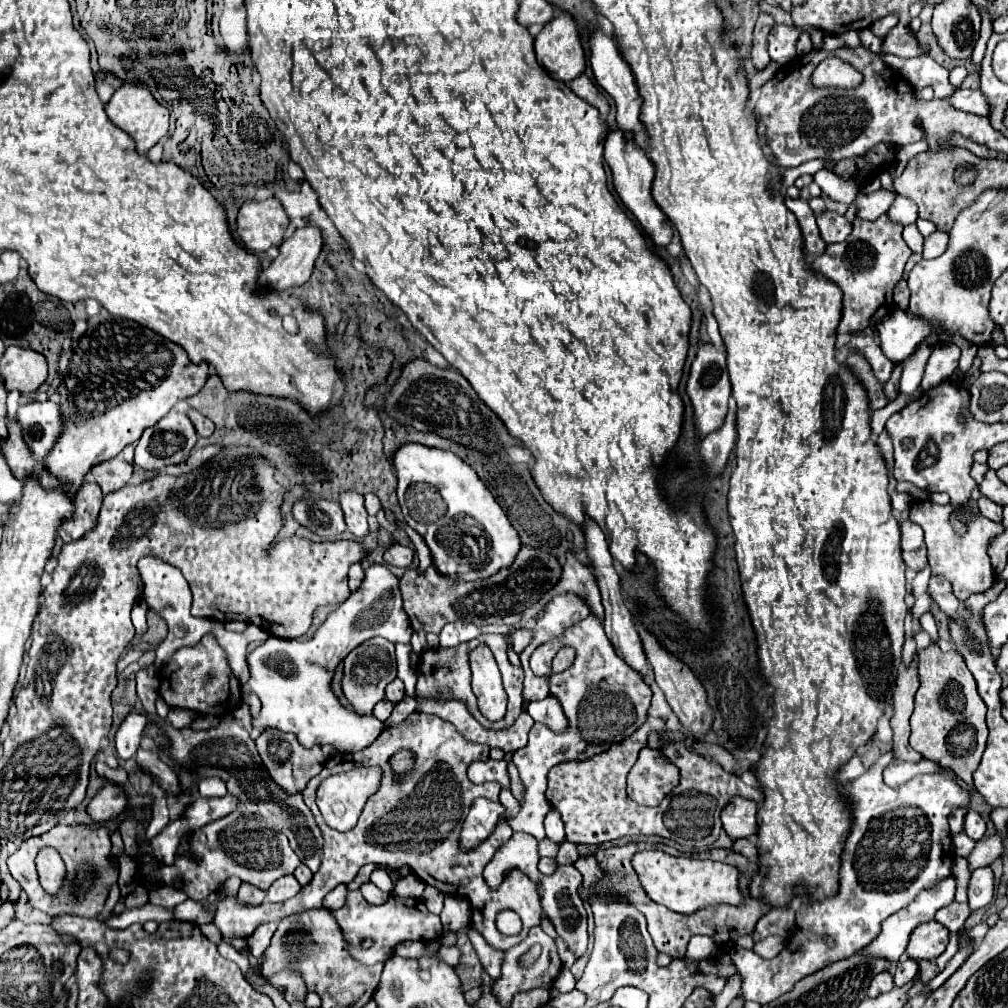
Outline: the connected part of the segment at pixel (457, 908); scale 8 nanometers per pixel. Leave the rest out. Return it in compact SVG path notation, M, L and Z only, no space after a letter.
M446 896L444 898L444 910L440 914L444 930L462 930L470 924L470 904L464 898Z

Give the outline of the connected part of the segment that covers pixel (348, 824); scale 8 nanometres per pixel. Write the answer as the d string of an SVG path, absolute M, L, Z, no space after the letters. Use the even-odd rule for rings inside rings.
M354 768L350 772L326 778L317 790L316 803L328 826L340 832L351 830L357 823L368 796L372 796L378 790L380 776L380 768Z

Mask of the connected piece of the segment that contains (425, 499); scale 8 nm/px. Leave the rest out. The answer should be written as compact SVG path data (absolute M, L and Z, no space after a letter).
M410 442L396 448L392 466L398 478L398 500L404 520L422 534L440 574L454 580L482 580L512 564L520 550L518 532L510 526L504 510L498 508L490 490L466 462L452 452Z

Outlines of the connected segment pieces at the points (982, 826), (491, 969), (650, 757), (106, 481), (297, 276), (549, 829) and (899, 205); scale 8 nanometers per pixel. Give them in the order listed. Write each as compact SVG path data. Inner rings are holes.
M968 810L966 818L964 818L964 832L972 838L972 840L980 840L986 832L986 822L982 820L982 816L974 810Z
M470 930L470 942L484 966L484 970L496 980L500 976L500 964L502 964L502 952L488 946L486 940L476 932L476 930Z
M642 748L636 764L628 772L628 796L646 806L658 806L666 794L670 794L680 780L676 764L670 764L662 750Z
M116 456L114 460L106 460L104 464L98 464L90 470L98 486L104 494L116 492L132 482L132 464L128 464L122 456Z
M314 226L298 228L280 244L278 250L280 254L270 262L270 266L260 270L258 286L284 292L302 286L310 278L314 262L322 250L322 232Z
M550 808L550 812L544 818L544 828L546 828L546 836L554 842L562 842L564 840L564 824L562 818L558 816L558 812L554 812L554 808Z
M898 198L898 200L894 201L887 214L894 218L894 222L906 226L906 224L916 222L916 218L918 218L916 212L918 212L918 208L916 208L914 202L906 200L906 198Z

